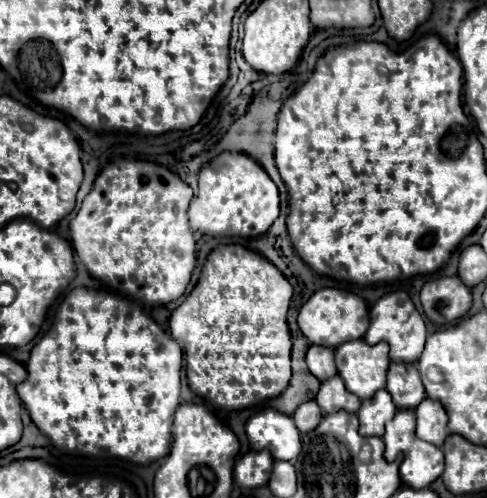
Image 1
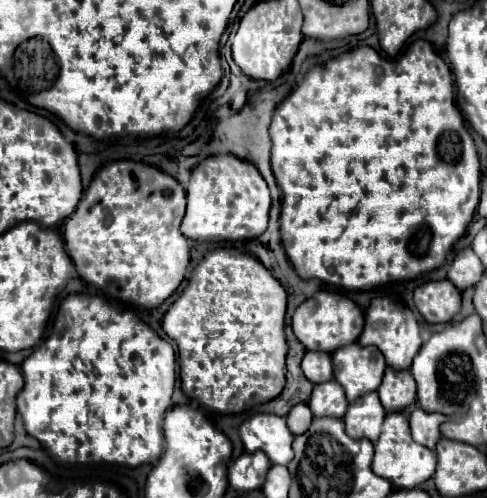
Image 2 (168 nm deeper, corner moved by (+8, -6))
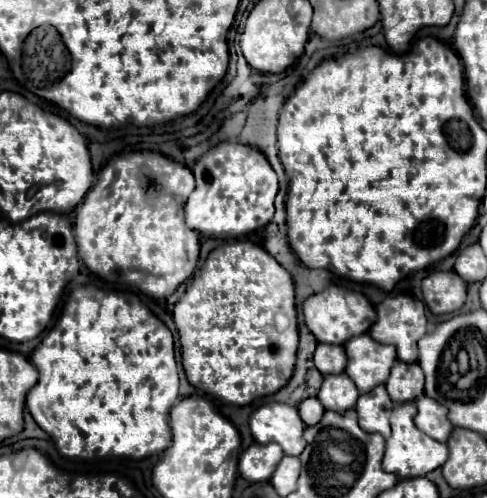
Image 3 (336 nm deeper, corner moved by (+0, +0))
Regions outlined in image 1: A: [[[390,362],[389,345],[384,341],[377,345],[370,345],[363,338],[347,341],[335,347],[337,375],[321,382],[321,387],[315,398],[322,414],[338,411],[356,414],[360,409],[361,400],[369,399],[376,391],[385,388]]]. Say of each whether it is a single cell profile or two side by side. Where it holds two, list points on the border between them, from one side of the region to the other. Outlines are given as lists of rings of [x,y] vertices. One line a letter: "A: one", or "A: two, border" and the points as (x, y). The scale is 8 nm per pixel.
A: two, border (337, 373), (343, 380), (343, 384), (361, 399)

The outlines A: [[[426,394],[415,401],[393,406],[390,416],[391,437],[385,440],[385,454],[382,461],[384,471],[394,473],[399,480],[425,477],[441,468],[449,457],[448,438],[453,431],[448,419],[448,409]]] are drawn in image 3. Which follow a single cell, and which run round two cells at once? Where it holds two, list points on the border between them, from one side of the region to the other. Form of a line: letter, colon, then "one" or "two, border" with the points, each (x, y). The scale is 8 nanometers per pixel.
A: two, border (415, 401), (416, 414), (413, 418), (414, 422), (428, 435), (446, 444)

